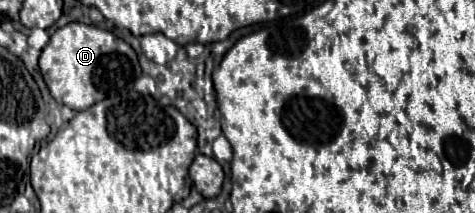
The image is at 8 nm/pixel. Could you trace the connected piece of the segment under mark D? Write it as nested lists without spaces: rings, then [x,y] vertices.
[[[69,22],[57,28],[39,56],[39,70],[51,96],[73,110],[87,110],[95,102],[131,90],[141,76],[141,66],[135,50],[113,32],[93,24]]]

